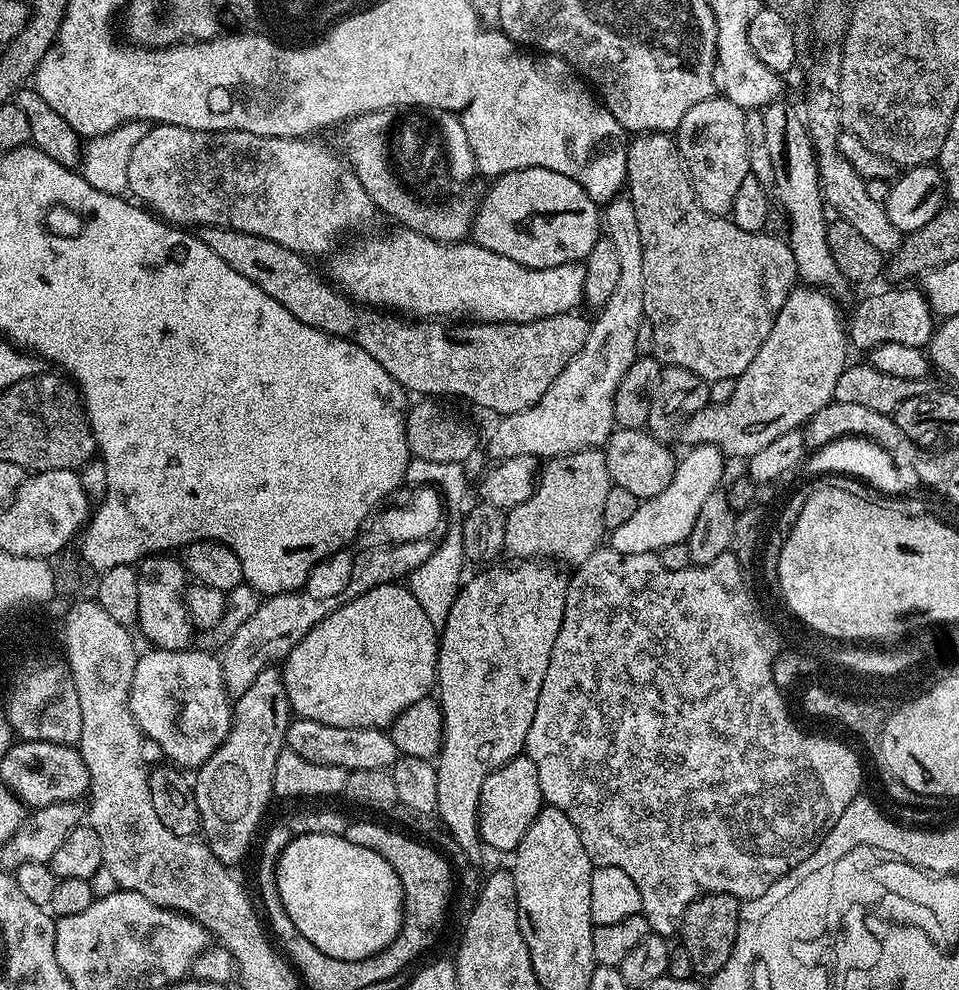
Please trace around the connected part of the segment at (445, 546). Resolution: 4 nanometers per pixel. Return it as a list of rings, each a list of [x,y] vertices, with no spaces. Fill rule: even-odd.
[[[409,459],[406,466],[405,481],[412,486],[431,486],[444,497],[444,506],[447,515],[451,517],[447,521],[446,531],[443,533],[444,541],[437,543],[433,547],[430,558],[418,566],[406,578],[406,586],[418,598],[418,606],[426,610],[426,618],[436,629],[441,629],[450,614],[450,606],[454,606],[454,598],[459,594],[462,584],[462,577],[465,575],[464,567],[464,547],[462,546],[462,523],[464,515],[470,507],[468,500],[468,476],[464,473],[465,465],[463,463],[455,464],[454,462],[432,462],[420,459]],[[452,516],[456,520],[452,520]],[[461,575],[461,576],[460,576]]]

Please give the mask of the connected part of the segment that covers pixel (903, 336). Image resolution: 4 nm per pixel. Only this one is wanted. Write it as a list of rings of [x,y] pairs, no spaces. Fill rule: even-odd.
[[[892,286],[889,292],[876,292],[873,296],[868,296],[852,314],[852,324],[847,325],[846,331],[853,349],[864,348],[871,350],[882,346],[886,342],[902,342],[902,346],[914,346],[915,348],[924,348],[932,340],[932,334],[936,331],[938,324],[934,319],[934,313],[923,291],[916,292],[912,286]]]

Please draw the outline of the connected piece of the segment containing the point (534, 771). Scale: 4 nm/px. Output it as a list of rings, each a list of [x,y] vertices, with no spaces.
[[[526,754],[514,757],[498,770],[494,770],[482,782],[482,794],[478,814],[480,815],[480,838],[496,852],[515,853],[522,842],[526,830],[538,818],[541,808],[545,807],[542,786],[538,782],[538,766]]]

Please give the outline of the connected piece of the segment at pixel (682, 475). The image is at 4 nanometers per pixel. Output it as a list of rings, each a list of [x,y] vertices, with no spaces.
[[[698,444],[689,447],[687,451],[688,453],[685,456],[679,457],[676,473],[670,482],[670,486],[666,486],[666,490],[662,490],[662,494],[654,494],[654,498],[642,500],[638,510],[634,510],[634,515],[628,521],[622,526],[611,529],[611,551],[627,556],[630,554],[650,554],[651,552],[658,554],[666,546],[683,544],[687,541],[690,530],[694,530],[694,522],[698,519],[698,513],[702,511],[702,506],[706,503],[706,498],[710,498],[710,494],[714,494],[721,487],[720,479],[724,476],[724,463],[726,463],[724,453],[709,444]]]

